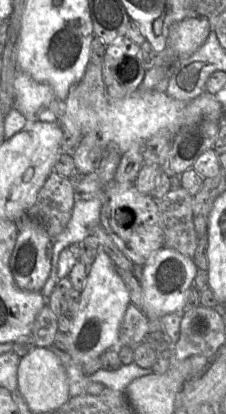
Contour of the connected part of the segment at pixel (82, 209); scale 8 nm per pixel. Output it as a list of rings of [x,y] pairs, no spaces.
[[[79,199],[74,202],[72,215],[64,231],[53,238],[53,256],[49,277],[41,290],[45,304],[49,305],[49,297],[57,282],[57,268],[60,252],[72,243],[80,243],[92,227],[100,225],[102,201],[99,199]]]

